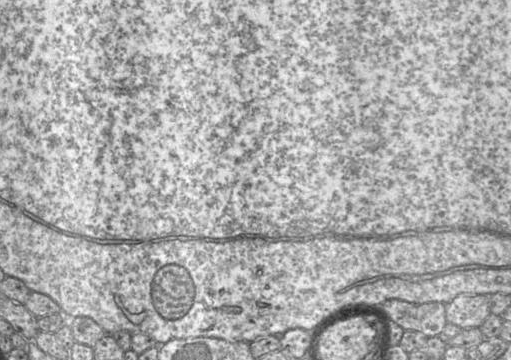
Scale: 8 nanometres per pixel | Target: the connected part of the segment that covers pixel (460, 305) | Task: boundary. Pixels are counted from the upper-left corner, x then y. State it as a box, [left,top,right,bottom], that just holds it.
[446,295,490,329]

